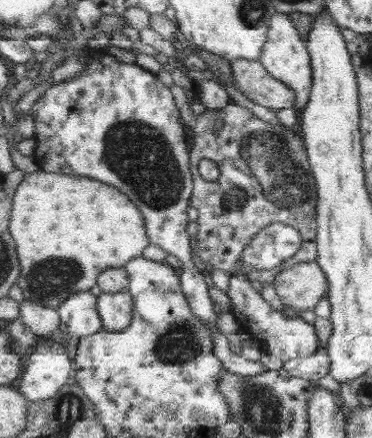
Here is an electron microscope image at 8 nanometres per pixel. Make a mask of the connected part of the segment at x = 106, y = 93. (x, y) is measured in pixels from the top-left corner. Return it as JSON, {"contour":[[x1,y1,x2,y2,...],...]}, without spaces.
{"contour":[[95,50,92,54,92,60,88,63,88,66,74,78,70,80,65,80,60,84,51,85,49,89,45,91,42,97,31,107,31,112,34,115,34,124,35,124,35,134,34,138,37,140,37,149,35,149,34,162,43,170,47,172,63,173,66,175,79,175,79,176,88,176,95,180,100,180,105,184,111,184,119,190,121,190,126,196,130,197,131,201,134,201,140,209,142,209,143,216,146,217,147,225,147,234,150,236,150,241,157,246,163,248,163,250,168,251,173,256,177,257,183,266,182,276,182,287,186,291,186,297,190,300,191,308,194,309,195,313,207,321,207,325,212,328,212,334,214,334,215,340,215,355,223,361,225,368,239,376,257,376,257,374,263,374,267,372,269,368,265,364,261,364,260,361,247,360,235,354,231,348,231,340,229,336,225,336,216,329,217,316,215,313,215,308,213,308,213,301,209,293,206,293,205,290,209,290,209,276,197,268,195,260,193,259,196,254,193,247,193,237,189,235,187,231,187,226,189,226,189,216,187,216,187,210,189,210,189,204,192,204,192,195,194,192,194,177,191,172,191,155,190,155,190,146,187,142,188,132,184,127,184,124,181,120,181,112,179,112,179,106,175,104,175,98,171,94,171,88,167,84,163,83,163,80,158,78,158,74,149,72,145,68,141,68,139,64,123,64,123,62,117,62,111,57,111,54,107,50]]}

